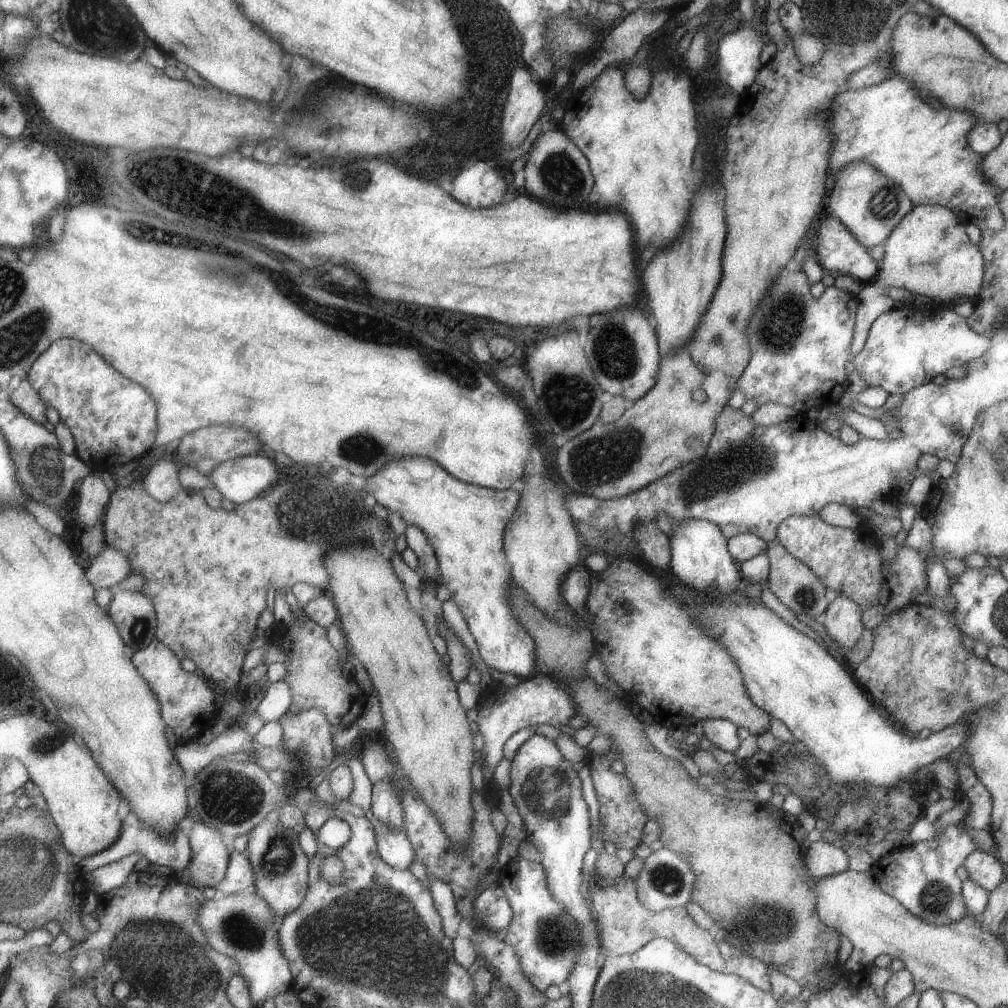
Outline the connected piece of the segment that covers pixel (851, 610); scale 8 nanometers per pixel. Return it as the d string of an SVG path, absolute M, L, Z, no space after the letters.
M837 596L821 622L834 644L840 648L854 648L864 634L862 616L861 609L850 598Z

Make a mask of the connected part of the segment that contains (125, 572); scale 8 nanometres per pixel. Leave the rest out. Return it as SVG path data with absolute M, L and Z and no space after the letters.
M106 546L87 570L92 585L98 589L116 588L133 574L128 552L118 550L116 546Z

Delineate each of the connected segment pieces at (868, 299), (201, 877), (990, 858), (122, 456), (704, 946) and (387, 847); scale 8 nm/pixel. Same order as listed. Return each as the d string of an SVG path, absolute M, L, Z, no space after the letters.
M930 204L914 207L890 232L884 250L877 277L865 284L862 292L856 296L859 308L854 341L850 346L850 354L854 358L866 345L874 320L880 314L895 308L897 301L889 297L889 288L904 288L914 296L923 295L931 299L934 305L952 305L953 300L961 296L968 296L975 304L982 288L982 278L985 275L982 252L968 238L965 225L955 217L954 212L944 206Z
M197 819L191 835L194 860L188 870L176 876L188 885L207 884L207 891L215 893L215 887L227 880L234 852L224 844L224 836L222 830Z
M981 849L966 858L964 867L969 879L988 892L992 892L1006 878L1003 864L996 854Z
M76 338L52 344L32 368L32 384L44 402L61 414L75 435L77 454L95 472L111 476L116 466L145 459L160 436L158 402L139 381L125 376L99 349Z
M594 870L591 874L590 883L587 885L587 890L591 898L592 913L598 922L604 953L631 954L640 951L640 948L646 947L652 940L663 937L672 940L680 948L684 948L684 951L688 952L699 964L708 966L716 972L740 976L759 990L772 994L768 967L762 960L753 957L748 958L738 953L725 960L719 952L714 932L702 929L694 922L685 908L668 908L668 910L662 910L660 913L648 909L640 901L639 884L636 880L620 876L608 881L602 876L598 876L596 870Z
M378 816L373 818L373 824L378 832L379 848L384 860L400 870L412 870L418 854L408 836L406 824L402 824L402 828L392 828L392 824L384 824Z

